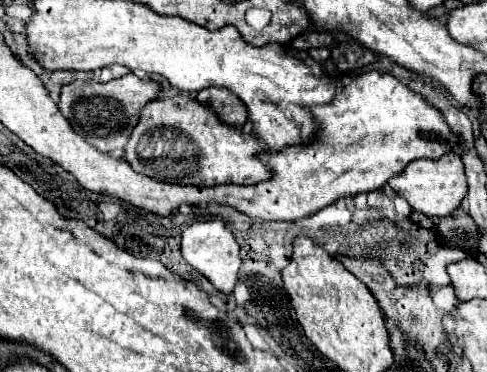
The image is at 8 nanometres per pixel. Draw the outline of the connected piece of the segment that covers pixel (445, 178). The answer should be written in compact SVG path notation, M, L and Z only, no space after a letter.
M453 151L445 153L439 159L417 159L411 161L399 175L389 179L391 189L405 197L407 203L419 211L425 213L427 217L447 217L451 211L455 211L461 205L461 199L467 193L467 179L463 173L463 163L461 157Z

